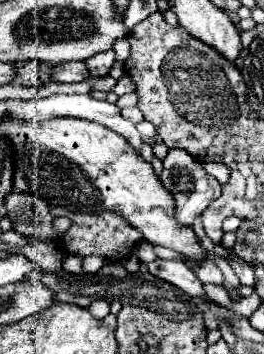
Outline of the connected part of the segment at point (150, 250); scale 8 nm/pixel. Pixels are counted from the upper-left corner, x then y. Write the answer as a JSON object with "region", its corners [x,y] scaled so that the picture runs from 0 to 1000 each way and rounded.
{"region":[[[530,681],[523,686],[523,698],[515,698],[515,720],[523,720],[523,732],[538,743],[568,743],[568,737],[583,737],[591,732],[591,715],[583,715],[583,698],[561,686],[561,681]]]}

